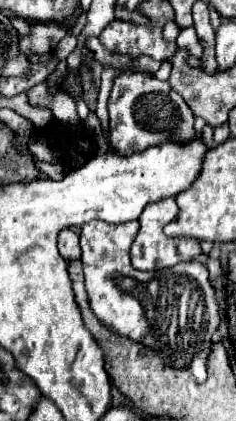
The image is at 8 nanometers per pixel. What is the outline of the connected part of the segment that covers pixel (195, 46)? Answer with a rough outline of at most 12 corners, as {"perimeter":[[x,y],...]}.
{"perimeter":[[181,29],[177,47],[200,59],[202,47],[195,29]]}

